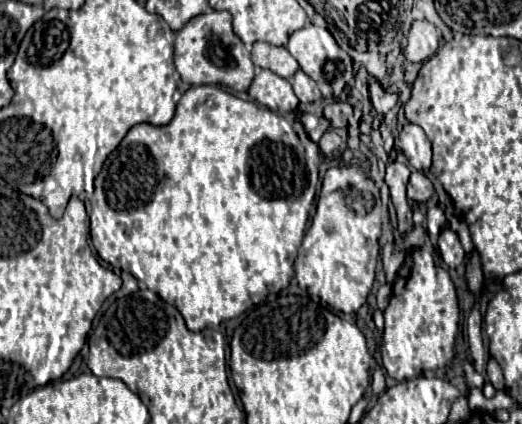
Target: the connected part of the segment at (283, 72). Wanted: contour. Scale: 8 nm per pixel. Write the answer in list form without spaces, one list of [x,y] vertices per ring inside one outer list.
[[[265,41],[253,43],[251,59],[257,67],[269,69],[269,71],[273,71],[285,79],[293,77],[293,73],[299,69],[297,59],[285,47],[275,47],[275,45],[265,43]]]

